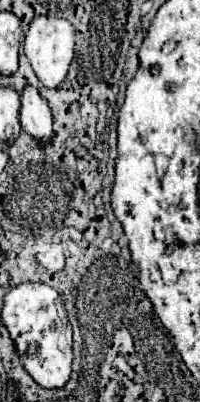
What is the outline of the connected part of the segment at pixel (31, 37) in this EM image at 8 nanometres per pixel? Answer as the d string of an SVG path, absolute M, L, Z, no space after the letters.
M34 16L24 34L24 54L42 84L48 88L56 88L66 78L68 66L74 56L74 26L66 18Z

